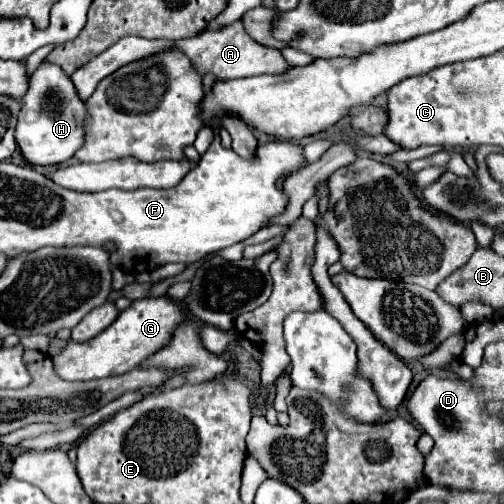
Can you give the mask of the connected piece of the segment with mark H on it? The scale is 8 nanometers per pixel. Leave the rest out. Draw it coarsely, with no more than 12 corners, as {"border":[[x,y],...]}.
{"border":[[44,60],[30,76],[16,142],[30,166],[84,142],[86,106]]}

